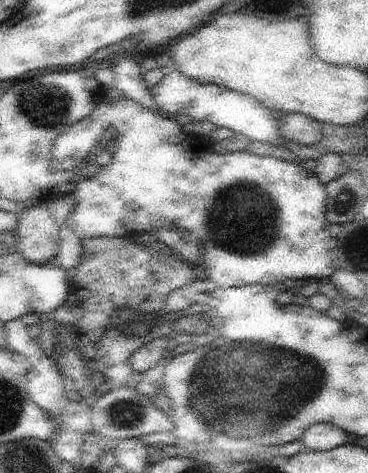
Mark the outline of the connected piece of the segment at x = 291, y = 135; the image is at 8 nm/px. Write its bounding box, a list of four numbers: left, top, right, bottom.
[279,114,323,146]

